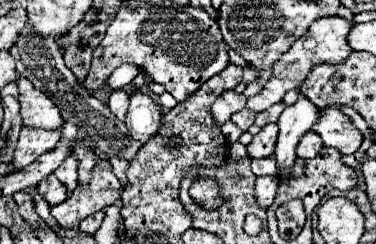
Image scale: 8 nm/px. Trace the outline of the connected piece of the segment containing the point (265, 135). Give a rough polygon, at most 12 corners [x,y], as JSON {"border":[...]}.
{"border":[[275,123],[265,127],[247,145],[253,159],[273,155]]}

